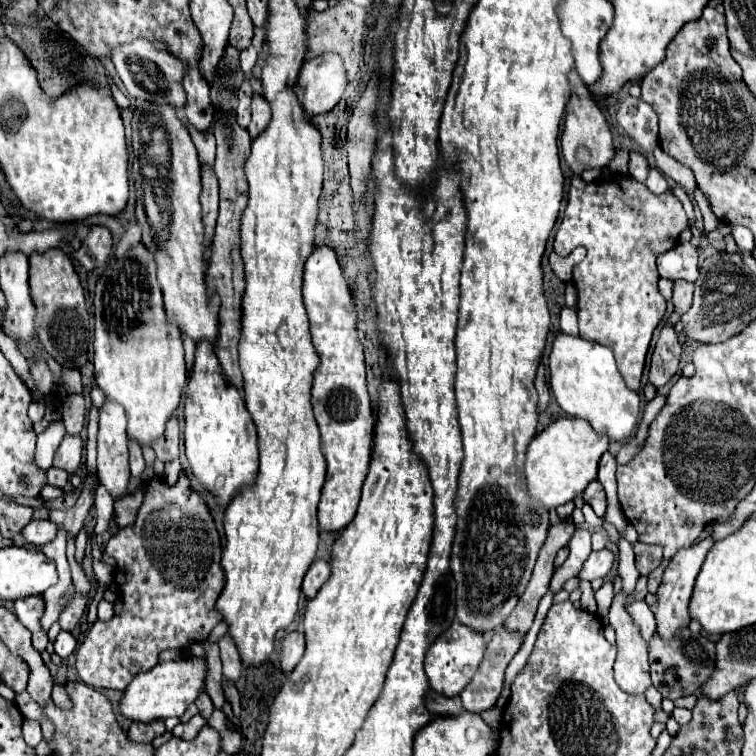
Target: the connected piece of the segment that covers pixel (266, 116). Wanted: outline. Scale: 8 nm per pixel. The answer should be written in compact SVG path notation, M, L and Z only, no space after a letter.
M253 94L251 100L251 124L249 124L249 134L251 138L255 138L257 134L261 134L265 130L265 126L271 120L271 108L267 104L267 100L261 94Z

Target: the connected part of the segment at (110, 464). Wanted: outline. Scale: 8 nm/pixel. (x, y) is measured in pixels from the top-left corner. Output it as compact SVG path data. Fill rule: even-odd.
M105 400L99 408L97 436L97 472L101 484L117 498L127 494L129 452L127 452L127 420L121 404Z

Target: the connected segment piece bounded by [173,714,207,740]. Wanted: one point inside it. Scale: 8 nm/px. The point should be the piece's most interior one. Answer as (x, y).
(188, 731)

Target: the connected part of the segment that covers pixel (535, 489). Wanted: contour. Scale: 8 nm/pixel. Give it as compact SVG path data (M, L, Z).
M557 418L543 432L539 432L527 448L525 476L527 492L539 500L545 508L557 508L585 490L585 486L597 478L599 458L607 452L609 438L591 428L581 418Z

